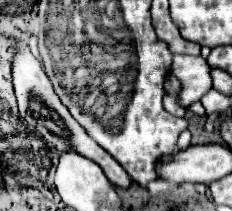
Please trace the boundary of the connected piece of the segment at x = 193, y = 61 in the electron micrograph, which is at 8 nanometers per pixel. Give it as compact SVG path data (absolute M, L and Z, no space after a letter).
M174 54L172 56L172 74L178 76L182 84L179 104L187 109L192 103L200 101L203 88L211 83L210 67L205 58Z

